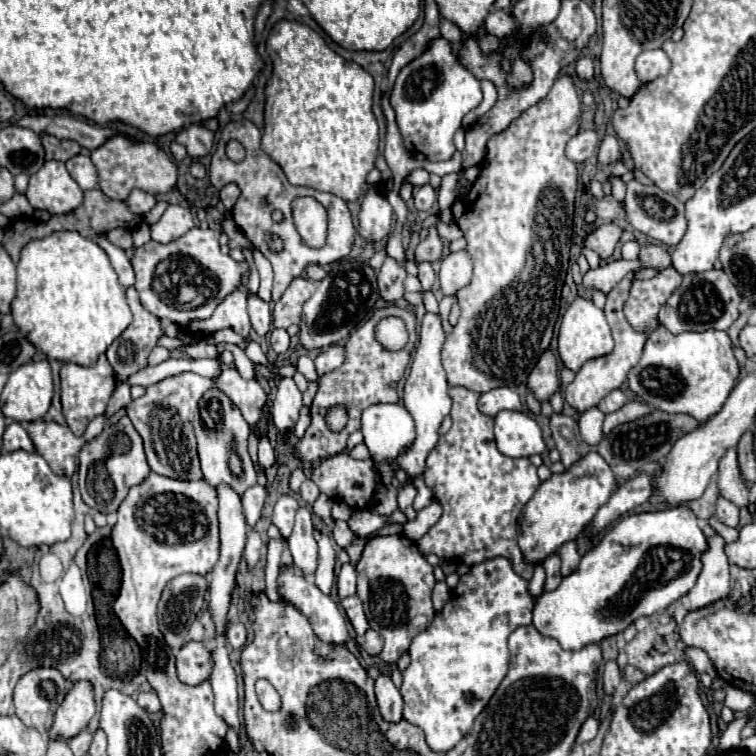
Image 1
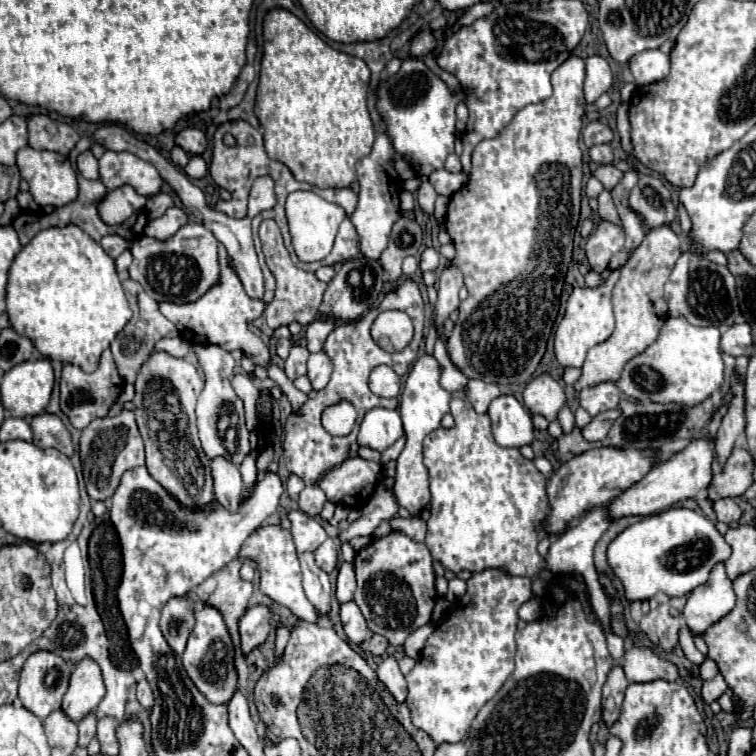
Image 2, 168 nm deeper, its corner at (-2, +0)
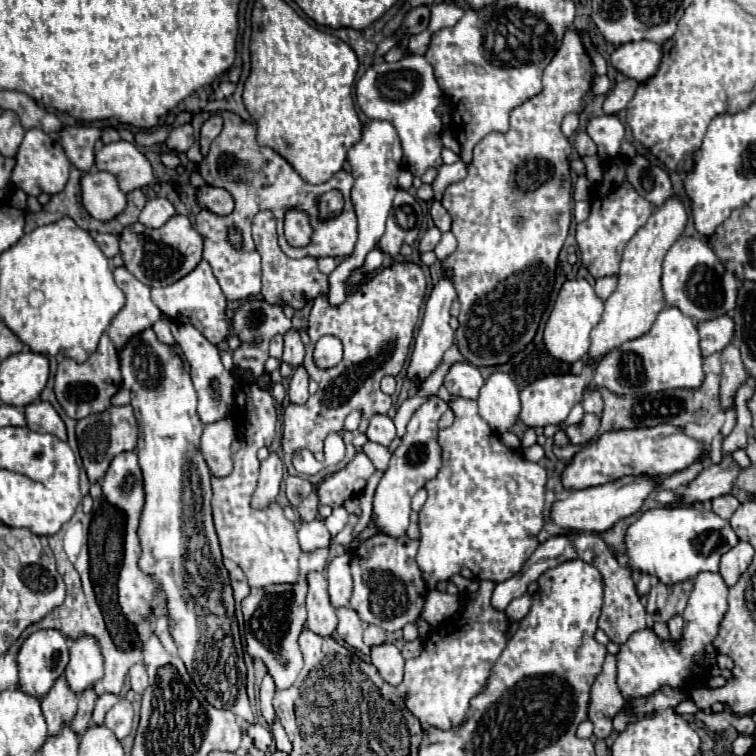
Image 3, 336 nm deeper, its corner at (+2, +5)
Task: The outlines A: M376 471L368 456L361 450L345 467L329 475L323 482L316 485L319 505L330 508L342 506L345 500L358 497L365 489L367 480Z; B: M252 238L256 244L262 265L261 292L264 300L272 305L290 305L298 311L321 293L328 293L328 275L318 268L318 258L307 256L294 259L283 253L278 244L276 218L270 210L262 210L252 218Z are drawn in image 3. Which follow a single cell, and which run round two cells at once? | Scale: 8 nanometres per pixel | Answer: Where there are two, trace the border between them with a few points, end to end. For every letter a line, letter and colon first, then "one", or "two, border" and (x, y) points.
A: one
B: one

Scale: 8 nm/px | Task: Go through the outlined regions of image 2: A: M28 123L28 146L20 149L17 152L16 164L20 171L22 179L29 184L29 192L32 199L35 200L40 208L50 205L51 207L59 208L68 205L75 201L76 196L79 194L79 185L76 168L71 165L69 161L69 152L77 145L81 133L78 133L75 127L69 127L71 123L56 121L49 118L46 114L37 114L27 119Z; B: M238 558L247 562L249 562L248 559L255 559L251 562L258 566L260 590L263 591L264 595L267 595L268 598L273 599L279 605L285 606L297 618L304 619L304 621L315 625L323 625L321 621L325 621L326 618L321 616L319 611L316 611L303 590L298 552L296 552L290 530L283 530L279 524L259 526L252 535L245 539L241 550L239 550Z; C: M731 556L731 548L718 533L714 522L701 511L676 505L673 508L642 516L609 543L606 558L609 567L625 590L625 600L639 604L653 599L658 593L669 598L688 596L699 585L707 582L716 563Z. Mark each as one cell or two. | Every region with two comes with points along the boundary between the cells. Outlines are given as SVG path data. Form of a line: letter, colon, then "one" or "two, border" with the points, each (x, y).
A: two, border (28, 146), (36, 149), (53, 150), (67, 156)
B: one
C: one

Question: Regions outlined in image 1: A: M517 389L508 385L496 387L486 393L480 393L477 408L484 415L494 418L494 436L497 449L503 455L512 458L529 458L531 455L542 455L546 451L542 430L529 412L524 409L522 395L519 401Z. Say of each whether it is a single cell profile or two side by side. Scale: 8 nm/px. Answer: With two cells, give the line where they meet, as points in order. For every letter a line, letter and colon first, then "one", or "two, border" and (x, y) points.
A: two, border (523, 409), (511, 410), (509, 408), (502, 408), (494, 417)

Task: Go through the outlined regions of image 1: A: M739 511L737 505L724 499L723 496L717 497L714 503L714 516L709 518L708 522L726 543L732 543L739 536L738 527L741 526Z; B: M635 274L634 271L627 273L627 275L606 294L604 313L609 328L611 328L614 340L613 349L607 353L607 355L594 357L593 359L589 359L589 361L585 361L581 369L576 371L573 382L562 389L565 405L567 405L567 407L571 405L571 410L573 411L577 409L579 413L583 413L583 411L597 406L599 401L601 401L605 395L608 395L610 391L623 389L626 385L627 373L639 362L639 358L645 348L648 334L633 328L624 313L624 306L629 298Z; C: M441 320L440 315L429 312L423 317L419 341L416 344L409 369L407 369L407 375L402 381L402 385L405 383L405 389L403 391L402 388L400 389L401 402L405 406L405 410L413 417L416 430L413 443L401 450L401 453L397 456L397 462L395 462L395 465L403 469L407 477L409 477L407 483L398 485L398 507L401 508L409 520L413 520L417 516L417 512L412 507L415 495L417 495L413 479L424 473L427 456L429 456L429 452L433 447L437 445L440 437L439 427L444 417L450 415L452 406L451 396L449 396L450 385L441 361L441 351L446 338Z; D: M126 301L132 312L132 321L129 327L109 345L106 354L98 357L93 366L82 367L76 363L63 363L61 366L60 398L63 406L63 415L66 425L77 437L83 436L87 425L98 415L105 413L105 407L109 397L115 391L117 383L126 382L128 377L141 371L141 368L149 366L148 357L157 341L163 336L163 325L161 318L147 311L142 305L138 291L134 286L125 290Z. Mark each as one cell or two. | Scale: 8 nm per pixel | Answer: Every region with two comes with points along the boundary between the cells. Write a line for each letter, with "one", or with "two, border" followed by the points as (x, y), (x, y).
A: two, border (714, 516), (724, 524), (737, 528)
B: one
C: one
D: two, border (106, 354), (112, 368), (117, 382)

